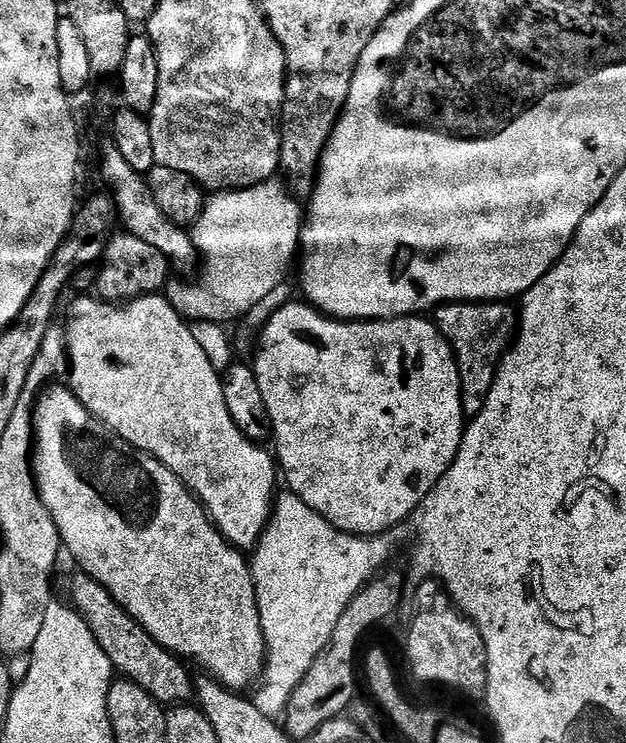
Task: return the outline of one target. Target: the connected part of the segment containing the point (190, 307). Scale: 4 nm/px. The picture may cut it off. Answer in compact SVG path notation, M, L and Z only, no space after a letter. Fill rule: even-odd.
M280 178L258 186L209 195L202 214L190 228L192 242L202 261L200 281L183 284L173 279L166 289L168 301L177 312L192 322L239 321L270 290L285 283L289 279L288 271L292 263L294 268L301 251L302 206L298 203L289 185Z

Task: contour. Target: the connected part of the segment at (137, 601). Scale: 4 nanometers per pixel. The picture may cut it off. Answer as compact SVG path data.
M52 386L47 389L45 393L46 398L37 405L35 414L34 414L34 475L36 478L36 489L40 492L40 497L42 502L46 506L46 510L50 510L50 514L54 518L54 526L58 526L58 534L60 535L60 542L65 553L68 552L73 556L74 559L80 563L79 571L83 575L92 577L93 580L97 580L98 583L104 587L115 600L117 600L129 614L139 622L141 626L147 630L147 632L160 643L162 647L166 650L170 650L176 656L183 658L185 661L197 664L198 667L204 668L203 670L207 675L211 676L212 679L216 680L220 684L224 684L227 688L233 690L248 690L244 688L251 689L253 685L259 681L260 677L264 674L264 657L266 655L264 650L264 635L262 634L262 618L258 614L258 602L256 601L256 587L254 586L254 578L252 577L252 565L250 563L249 557L245 555L241 549L234 547L233 544L228 543L228 539L221 534L216 529L216 523L208 517L208 511L205 510L204 505L201 504L198 497L190 491L184 483L180 481L180 476L174 474L174 470L170 470L166 465L163 464L160 460L156 460L149 452L139 452L137 448L132 447L130 444L126 444L124 439L121 436L116 435L116 433L111 432L105 424L100 423L99 420L93 416L89 408L84 405L79 397L76 396L76 393L72 391L71 387L64 386L64 388L56 388L60 386Z

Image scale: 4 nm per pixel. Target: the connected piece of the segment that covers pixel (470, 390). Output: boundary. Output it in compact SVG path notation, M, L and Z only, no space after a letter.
M457 300L454 304L441 304L435 309L434 323L456 355L465 409L472 414L480 412L494 386L496 375L500 373L500 361L517 335L517 309L508 302Z

